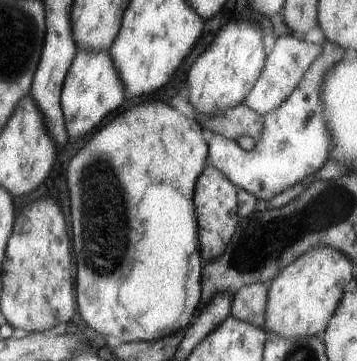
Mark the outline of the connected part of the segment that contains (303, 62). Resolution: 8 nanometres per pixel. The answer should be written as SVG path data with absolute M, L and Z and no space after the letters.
M293 34L279 36L276 38L273 51L265 59L259 79L245 96L243 104L263 115L277 109L297 89L299 81L303 79L303 75L307 73L307 69L319 55L321 55L321 44L307 43Z

